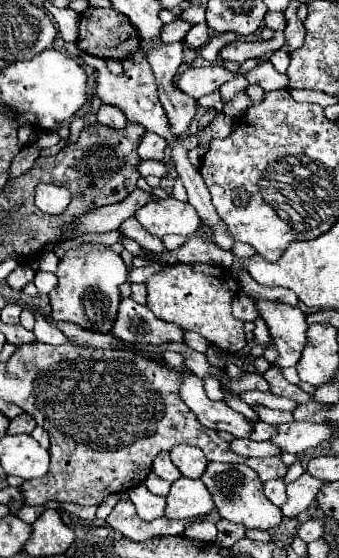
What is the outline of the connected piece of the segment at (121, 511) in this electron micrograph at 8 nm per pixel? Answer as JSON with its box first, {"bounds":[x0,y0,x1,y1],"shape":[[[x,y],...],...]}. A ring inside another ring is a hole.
{"bounds":[106,502,184,542],"shape":[[[118,502],[114,506],[114,510],[108,514],[106,524],[120,532],[122,536],[134,540],[134,542],[142,542],[148,538],[156,538],[156,536],[168,536],[168,534],[182,534],[184,532],[184,524],[176,522],[176,520],[152,520],[152,522],[144,522],[142,518],[138,518],[134,504],[128,502]]]}

